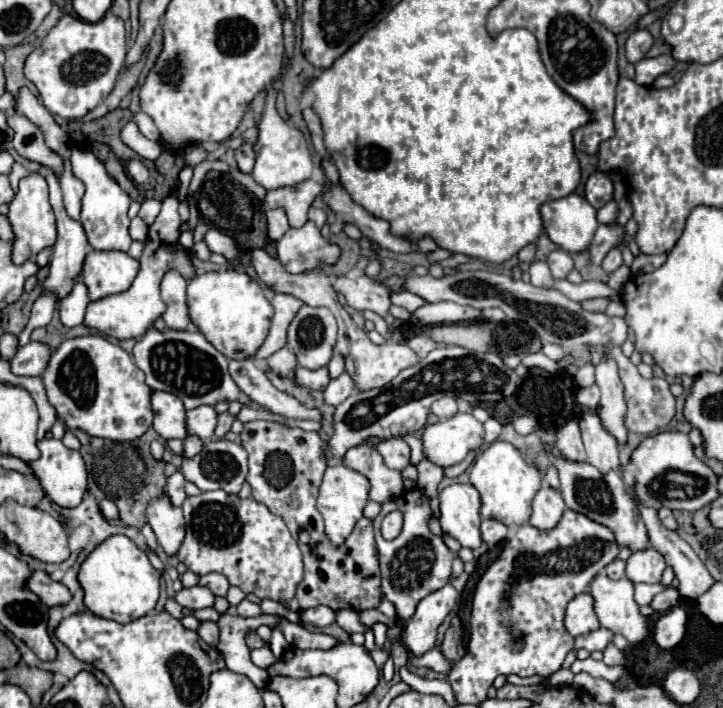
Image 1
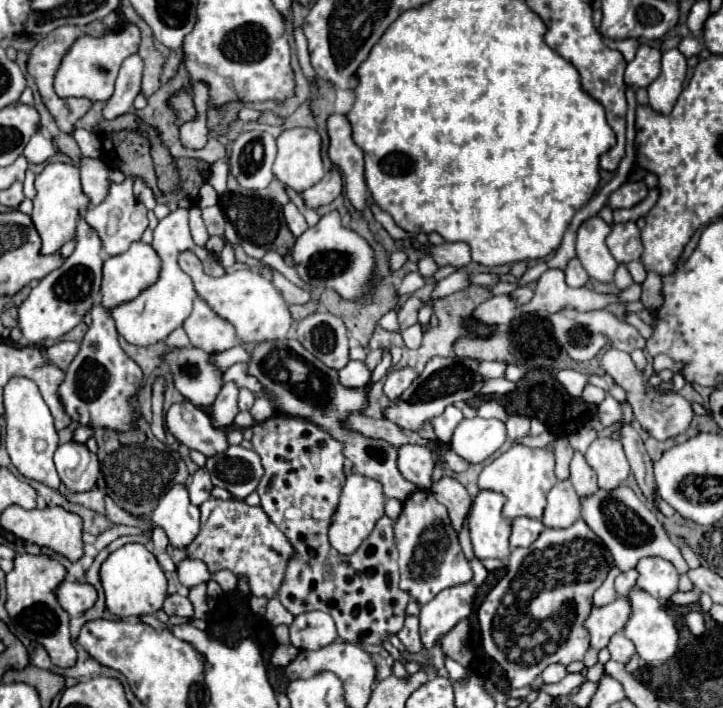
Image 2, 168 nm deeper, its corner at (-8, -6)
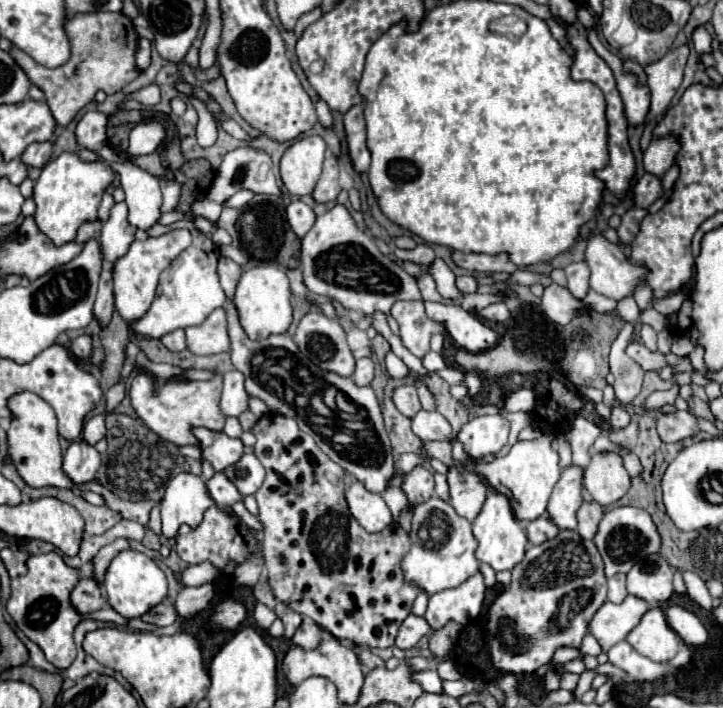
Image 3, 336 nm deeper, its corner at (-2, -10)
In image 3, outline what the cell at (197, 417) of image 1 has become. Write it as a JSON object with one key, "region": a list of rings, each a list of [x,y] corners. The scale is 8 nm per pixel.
{"region":[[[240,371],[224,373],[224,389],[222,389],[222,413],[226,417],[238,417],[240,413],[248,411],[250,395],[244,389],[244,375]]]}

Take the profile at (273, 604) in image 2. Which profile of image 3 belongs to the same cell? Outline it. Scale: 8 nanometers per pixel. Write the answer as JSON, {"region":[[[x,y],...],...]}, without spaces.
{"region":[[[278,603],[278,605],[276,605],[276,613],[278,613],[278,617],[284,621],[284,627],[286,627],[286,637],[292,637],[292,635],[294,635],[294,631],[300,627],[302,617],[300,617],[298,613],[290,611],[284,603]]]}

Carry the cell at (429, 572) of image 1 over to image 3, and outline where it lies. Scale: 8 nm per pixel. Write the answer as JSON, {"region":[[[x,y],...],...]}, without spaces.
{"region":[[[432,497],[426,503],[420,503],[414,507],[414,519],[412,519],[412,549],[402,561],[402,571],[406,575],[406,581],[418,583],[428,595],[458,587],[464,583],[474,571],[478,571],[478,559],[474,555],[478,541],[472,535],[472,523],[464,517],[460,517],[454,507],[440,497]]]}

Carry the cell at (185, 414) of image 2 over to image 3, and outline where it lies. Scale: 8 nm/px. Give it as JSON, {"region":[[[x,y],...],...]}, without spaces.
{"region":[[[194,429],[194,435],[200,441],[204,459],[210,461],[218,473],[238,463],[240,457],[244,455],[244,443],[240,439],[228,437],[224,431]]]}

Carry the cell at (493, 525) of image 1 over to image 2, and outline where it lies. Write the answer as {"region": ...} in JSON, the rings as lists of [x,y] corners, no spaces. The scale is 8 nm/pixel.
{"region":[[[516,517],[512,519],[510,525],[510,547],[528,547],[544,529],[542,521],[536,519],[528,519],[528,517]]]}

